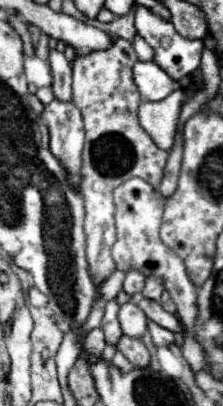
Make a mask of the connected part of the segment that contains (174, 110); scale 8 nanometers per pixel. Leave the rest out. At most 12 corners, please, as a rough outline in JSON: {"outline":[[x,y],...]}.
{"outline":[[172,91],[162,101],[142,101],[140,125],[160,149],[174,145],[186,95]]}

